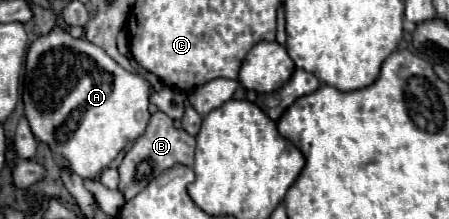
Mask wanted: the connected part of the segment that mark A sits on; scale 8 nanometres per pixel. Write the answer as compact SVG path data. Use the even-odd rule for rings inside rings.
M59 25L47 35L37 37L29 47L23 89L25 119L29 121L35 139L45 143L53 155L67 159L69 169L83 179L95 179L119 155L119 151L127 147L127 143L143 135L149 121L149 93L151 85L141 75L125 71L101 47L89 43L85 37L71 37L71 33Z

